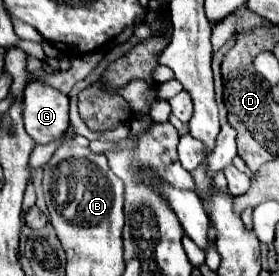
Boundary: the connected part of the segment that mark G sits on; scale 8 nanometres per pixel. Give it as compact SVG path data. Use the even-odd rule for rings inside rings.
M30 81L24 89L24 127L36 143L50 143L68 129L68 97L40 81Z

